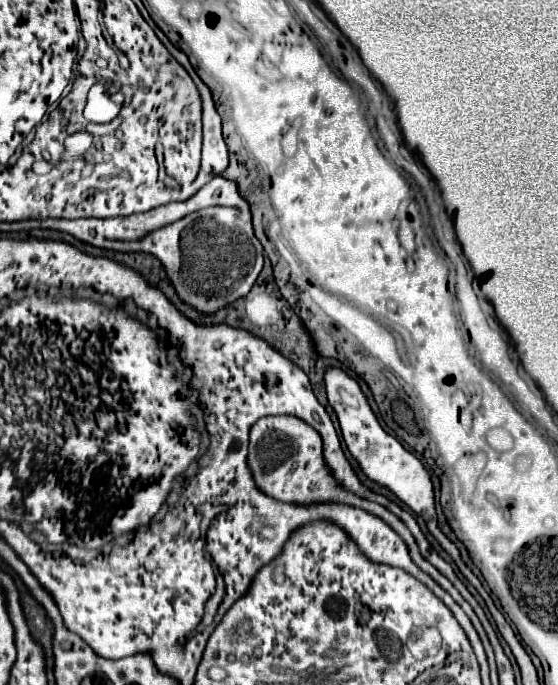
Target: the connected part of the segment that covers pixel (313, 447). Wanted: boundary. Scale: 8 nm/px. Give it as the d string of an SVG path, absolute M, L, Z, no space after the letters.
M293 415L263 417L251 427L249 467L257 487L273 499L303 505L315 501L337 503L341 499L341 481L325 463L319 431Z

